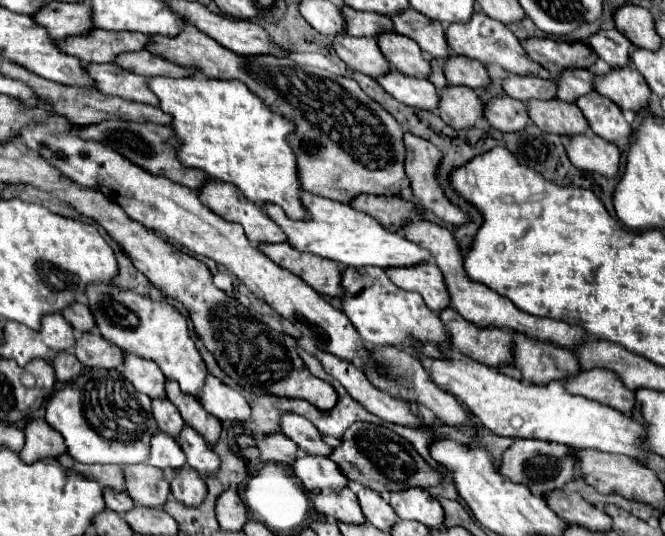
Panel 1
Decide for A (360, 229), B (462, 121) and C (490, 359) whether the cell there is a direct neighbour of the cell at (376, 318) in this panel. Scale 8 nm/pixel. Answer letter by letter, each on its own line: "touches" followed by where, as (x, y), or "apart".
A: touches (364, 266)
B: apart
C: touches (444, 327)

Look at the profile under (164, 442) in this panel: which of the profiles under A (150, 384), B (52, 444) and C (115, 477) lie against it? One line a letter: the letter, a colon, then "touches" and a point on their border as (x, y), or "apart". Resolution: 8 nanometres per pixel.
A: apart
B: apart
C: apart

